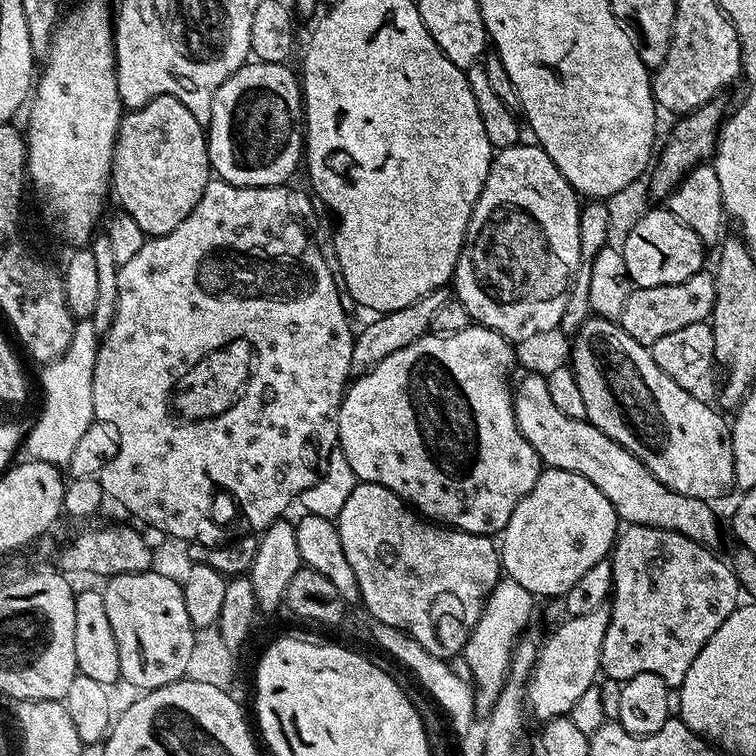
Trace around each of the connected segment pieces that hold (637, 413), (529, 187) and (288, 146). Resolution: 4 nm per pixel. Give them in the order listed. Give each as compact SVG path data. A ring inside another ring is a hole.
M598 315L589 318L570 341L570 367L576 376L578 390L582 392L588 423L630 450L630 454L643 462L658 482L678 494L717 502L736 488L729 421L723 420L715 407L712 409L710 405L703 404L689 389L678 386L674 378L662 374L662 370L658 370L658 362L654 362L651 351L645 345L630 338L617 321L604 320Z
M521 142L499 149L490 162L482 194L470 214L464 245L456 260L455 299L466 306L466 314L481 328L502 334L507 340L534 340L559 329L568 292L576 279L580 258L581 197L566 182L552 159L535 142Z
M249 62L242 65L234 74L230 74L230 78L226 78L226 82L222 82L222 86L218 86L218 90L214 94L214 102L210 110L210 122L206 125L206 135L208 138L208 163L211 171L215 173L219 179L224 180L227 184L233 184L239 188L279 188L287 185L288 180L296 172L296 167L301 167L302 153L306 148L306 125L304 123L304 102L302 99L302 84L294 73L288 69L287 63L283 64L261 64L259 62Z

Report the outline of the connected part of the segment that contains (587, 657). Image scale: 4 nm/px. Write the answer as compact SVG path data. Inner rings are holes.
M608 604L598 606L591 614L568 616L553 630L540 646L536 665L526 685L526 708L537 716L540 722L567 716L572 707L596 683L596 675L601 675L600 659L602 642L606 638L606 626L610 622Z

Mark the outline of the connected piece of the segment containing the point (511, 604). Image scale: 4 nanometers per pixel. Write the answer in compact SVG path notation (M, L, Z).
M502 578L488 595L483 614L475 624L462 653L462 660L465 660L468 666L471 674L469 677L475 690L474 710L477 717L487 717L492 711L496 695L500 693L507 677L515 641L527 629L525 627L532 616L534 604L536 598L524 586L510 578Z

